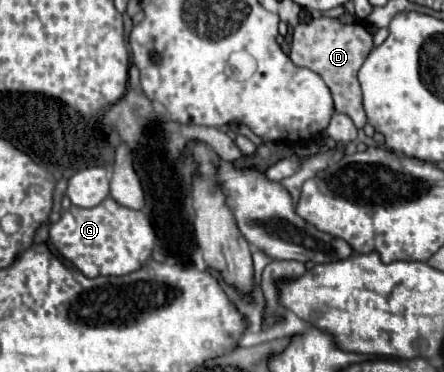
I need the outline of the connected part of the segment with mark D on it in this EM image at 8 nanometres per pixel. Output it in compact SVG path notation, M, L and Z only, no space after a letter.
M321 17L321 19L313 19L307 25L301 23L295 27L293 45L289 53L291 61L297 67L307 67L323 77L323 81L327 83L333 95L335 113L343 113L351 117L357 127L363 127L367 123L363 103L361 103L361 87L357 81L357 71L361 69L363 61L371 53L371 43L373 43L373 37L367 27L359 23L347 25L347 23L339 23L337 19Z

